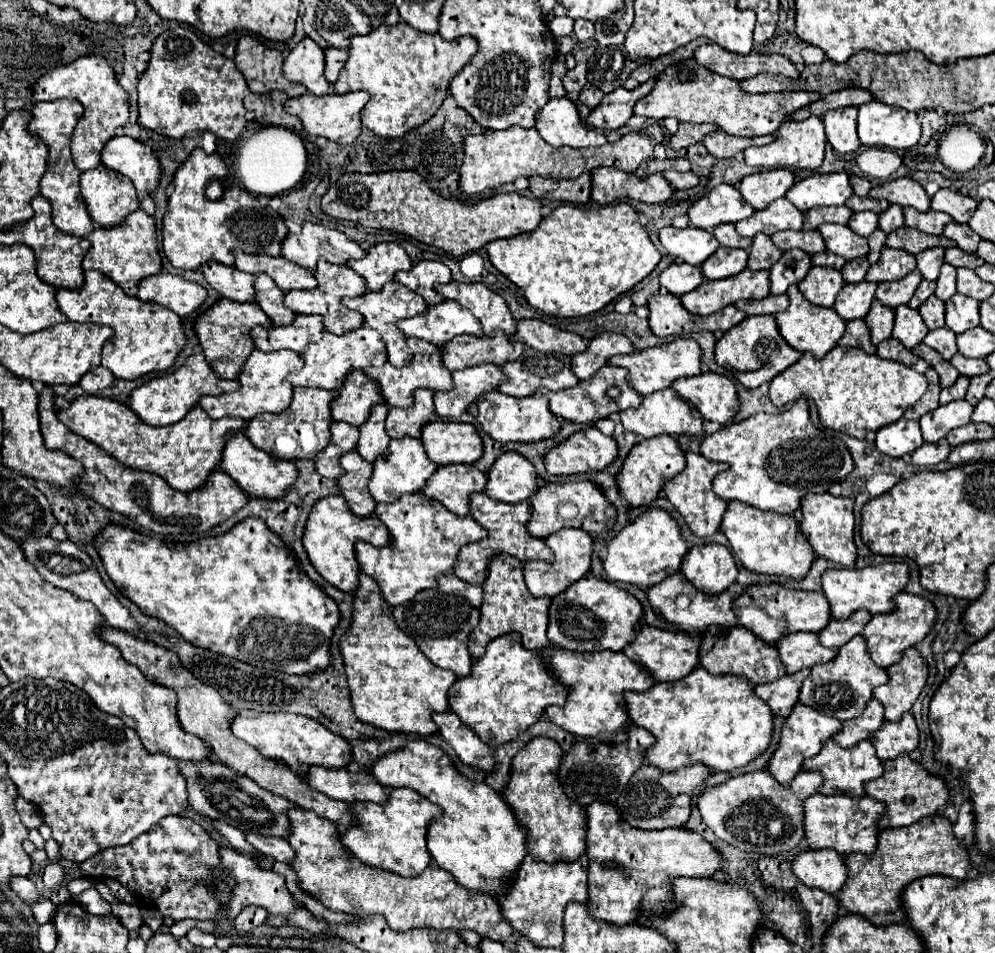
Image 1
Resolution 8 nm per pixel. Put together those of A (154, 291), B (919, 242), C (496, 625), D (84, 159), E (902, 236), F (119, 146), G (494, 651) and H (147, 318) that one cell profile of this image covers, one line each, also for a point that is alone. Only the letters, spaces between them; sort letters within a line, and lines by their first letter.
A
B E
C
D
F
G
H

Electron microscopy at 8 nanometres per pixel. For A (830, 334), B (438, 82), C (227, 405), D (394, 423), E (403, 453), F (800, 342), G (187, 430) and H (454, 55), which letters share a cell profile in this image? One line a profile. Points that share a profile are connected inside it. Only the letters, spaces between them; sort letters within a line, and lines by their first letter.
A F
B H
C
D
E
G

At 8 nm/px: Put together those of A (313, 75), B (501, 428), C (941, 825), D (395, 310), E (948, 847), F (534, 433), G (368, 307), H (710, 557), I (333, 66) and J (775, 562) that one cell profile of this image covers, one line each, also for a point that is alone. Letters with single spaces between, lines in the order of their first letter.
A
B F
C E
D G
H
I
J

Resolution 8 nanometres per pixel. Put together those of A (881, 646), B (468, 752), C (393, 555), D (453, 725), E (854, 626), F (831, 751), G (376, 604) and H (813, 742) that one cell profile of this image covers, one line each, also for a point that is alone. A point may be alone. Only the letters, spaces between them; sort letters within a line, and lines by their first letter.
A
B D
C
E
F
G
H

